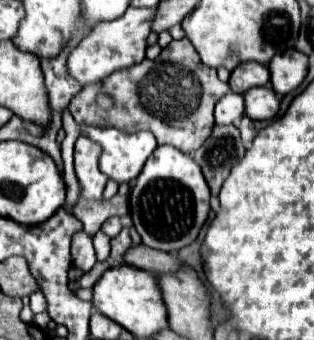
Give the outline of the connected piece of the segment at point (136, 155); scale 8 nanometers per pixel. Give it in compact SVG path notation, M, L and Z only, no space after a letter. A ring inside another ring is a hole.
M85 128L85 134L103 146L99 160L101 172L117 184L135 180L141 174L147 158L157 148L157 140L151 132L125 134L121 130Z

